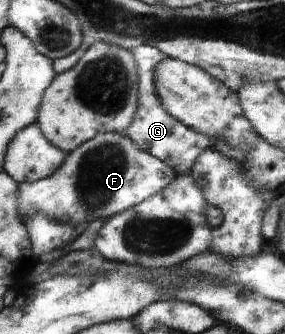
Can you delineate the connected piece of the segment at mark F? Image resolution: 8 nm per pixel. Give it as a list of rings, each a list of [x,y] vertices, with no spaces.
[[[100,132],[67,153],[66,161],[54,174],[36,183],[21,183],[20,211],[26,223],[27,218],[36,213],[72,223],[76,227],[106,222],[108,218],[122,214],[124,210],[163,191],[176,177],[175,168],[168,167],[163,160],[136,147],[130,137],[118,132]]]

